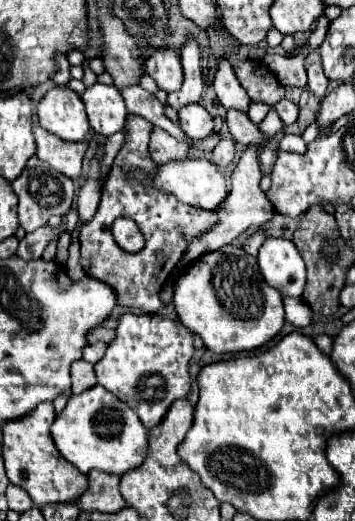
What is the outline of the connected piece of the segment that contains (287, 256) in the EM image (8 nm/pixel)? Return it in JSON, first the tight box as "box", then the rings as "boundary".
{"box":[258,238,306,296],"boundary":[[[268,238],[258,252],[258,266],[264,280],[282,296],[302,296],[306,268],[300,252],[290,240]]]}

